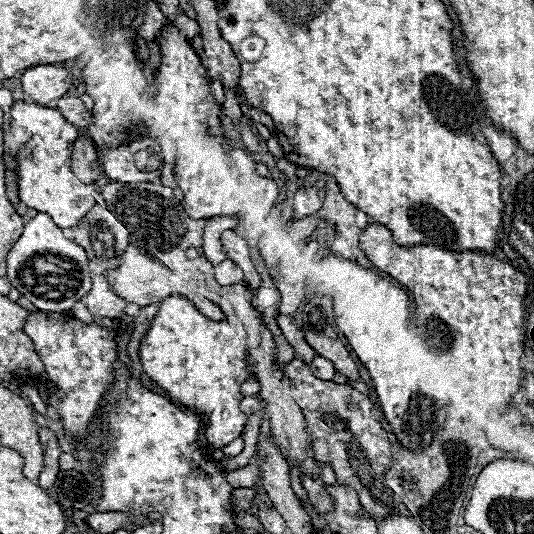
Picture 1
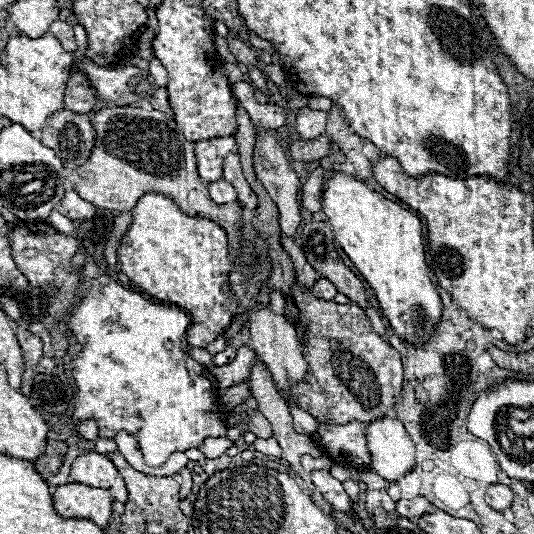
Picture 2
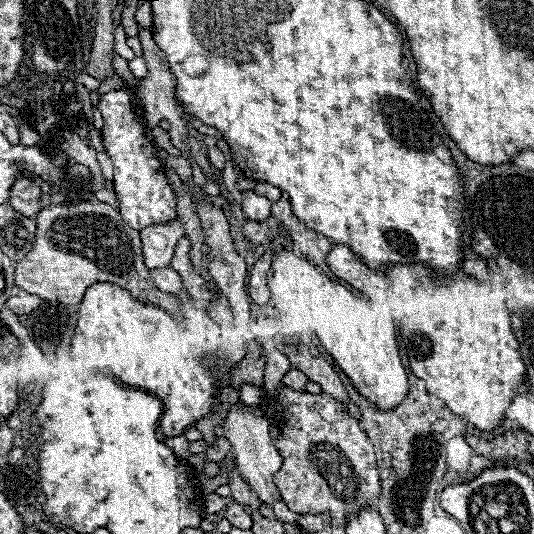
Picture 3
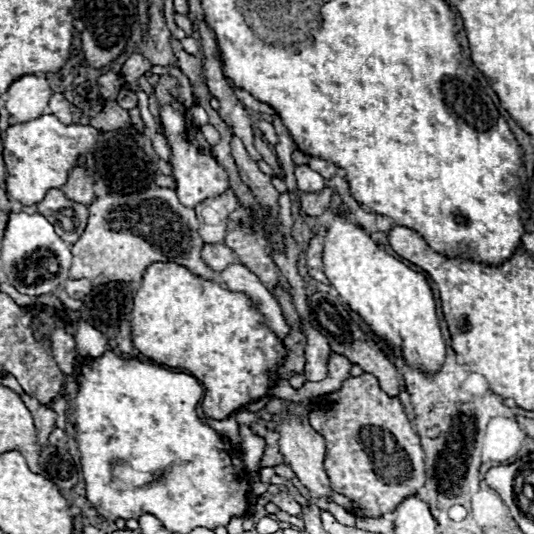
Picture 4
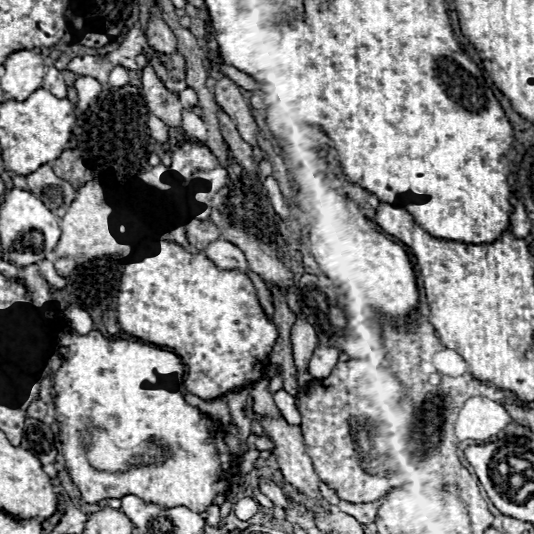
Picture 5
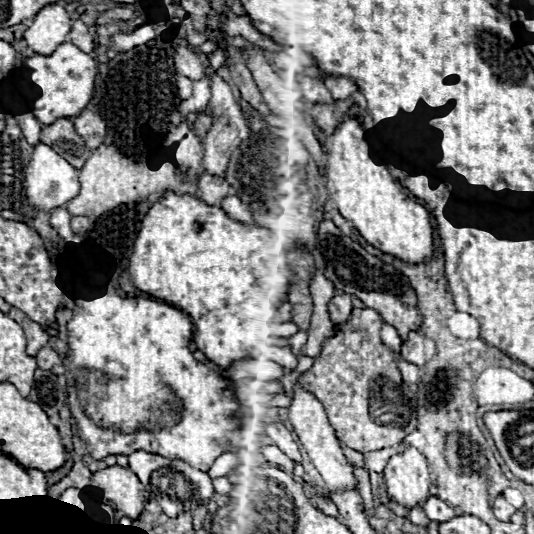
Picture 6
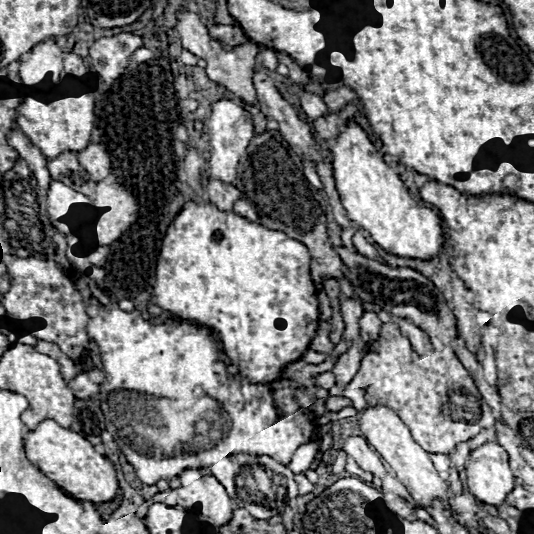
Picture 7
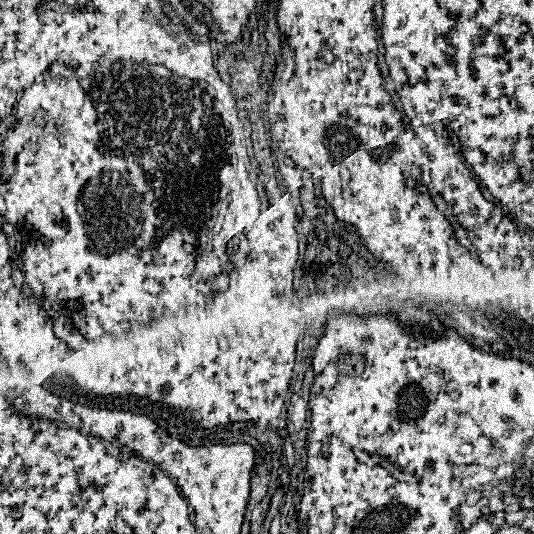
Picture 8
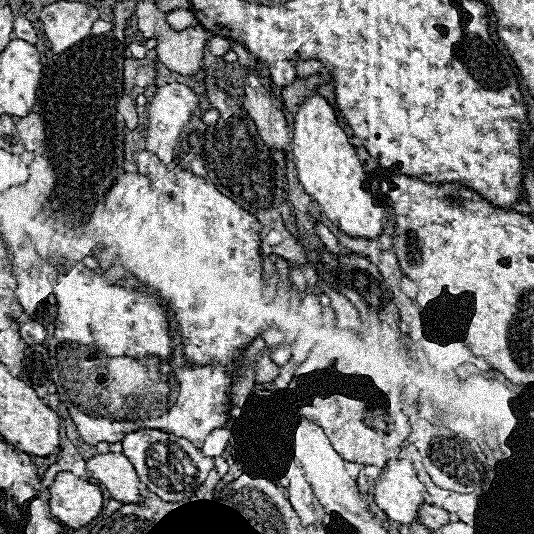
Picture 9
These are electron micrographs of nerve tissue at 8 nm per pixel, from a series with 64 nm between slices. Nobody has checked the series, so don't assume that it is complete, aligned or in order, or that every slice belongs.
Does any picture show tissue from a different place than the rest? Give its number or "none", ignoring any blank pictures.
8

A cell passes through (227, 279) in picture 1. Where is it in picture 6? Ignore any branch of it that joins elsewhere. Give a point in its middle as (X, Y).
(213, 188)

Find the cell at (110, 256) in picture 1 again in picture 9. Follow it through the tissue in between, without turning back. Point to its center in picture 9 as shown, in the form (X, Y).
(3, 129)

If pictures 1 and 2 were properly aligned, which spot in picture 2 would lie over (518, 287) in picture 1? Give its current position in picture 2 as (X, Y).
(525, 207)

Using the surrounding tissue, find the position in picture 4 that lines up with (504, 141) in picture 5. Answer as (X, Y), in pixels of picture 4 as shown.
(519, 164)

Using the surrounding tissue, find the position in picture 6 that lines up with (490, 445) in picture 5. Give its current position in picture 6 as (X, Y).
(504, 412)

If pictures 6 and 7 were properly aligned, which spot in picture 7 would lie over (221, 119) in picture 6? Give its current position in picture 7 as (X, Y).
(225, 129)

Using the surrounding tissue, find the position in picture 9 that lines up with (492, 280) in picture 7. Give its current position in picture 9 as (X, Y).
(436, 276)

